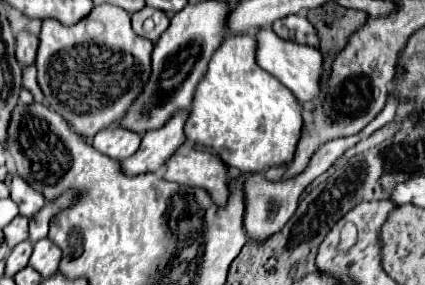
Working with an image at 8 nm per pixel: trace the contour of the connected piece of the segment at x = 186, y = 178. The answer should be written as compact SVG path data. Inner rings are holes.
M183 143L165 163L163 179L179 185L207 189L217 205L225 205L229 197L227 167L213 153L199 151L191 143Z

